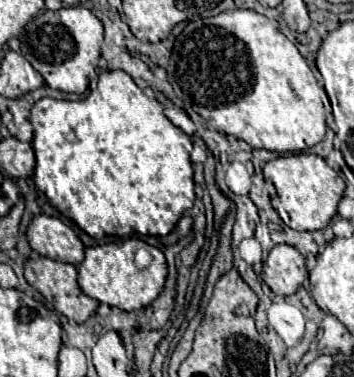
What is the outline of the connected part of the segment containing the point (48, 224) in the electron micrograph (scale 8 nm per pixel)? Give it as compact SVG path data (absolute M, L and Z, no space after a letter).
M35 216L27 228L27 240L37 254L47 256L55 262L77 266L85 258L85 246L79 236L53 216Z

